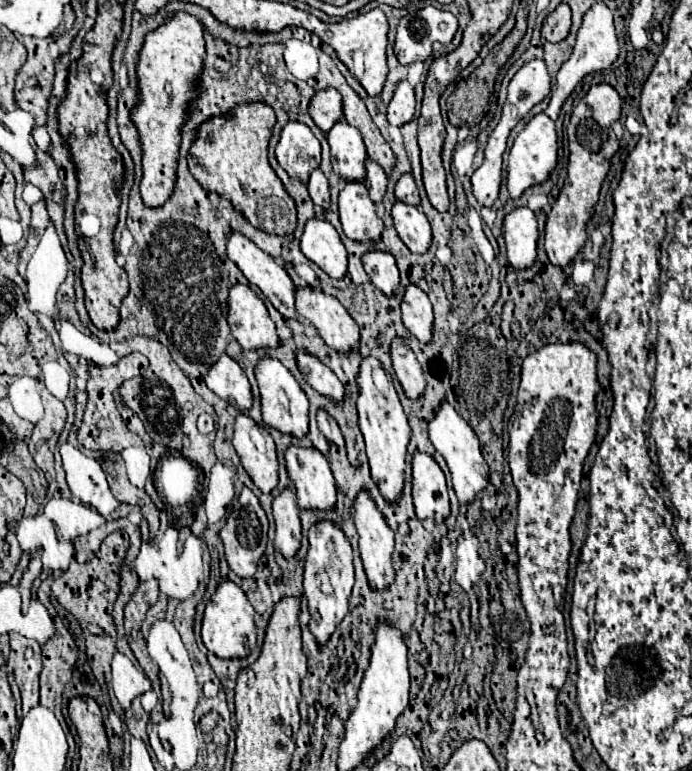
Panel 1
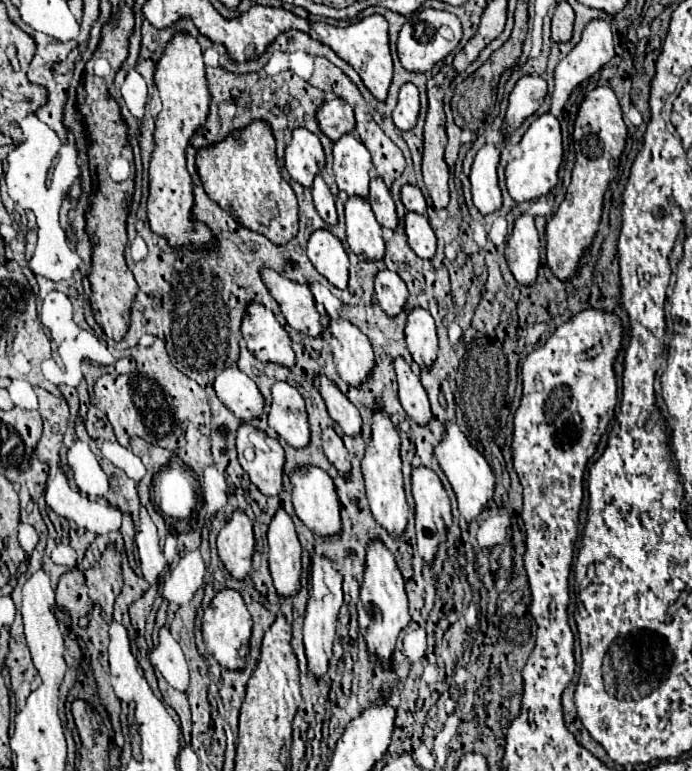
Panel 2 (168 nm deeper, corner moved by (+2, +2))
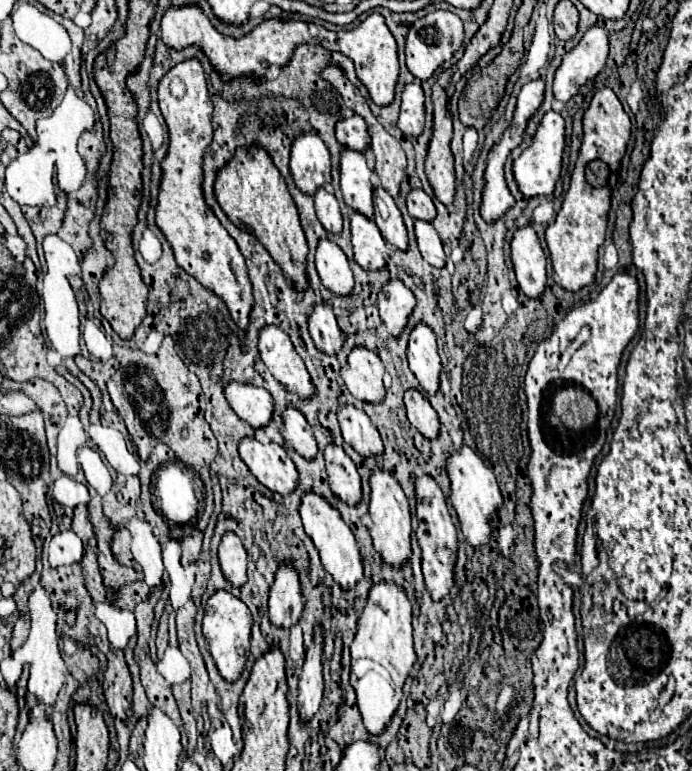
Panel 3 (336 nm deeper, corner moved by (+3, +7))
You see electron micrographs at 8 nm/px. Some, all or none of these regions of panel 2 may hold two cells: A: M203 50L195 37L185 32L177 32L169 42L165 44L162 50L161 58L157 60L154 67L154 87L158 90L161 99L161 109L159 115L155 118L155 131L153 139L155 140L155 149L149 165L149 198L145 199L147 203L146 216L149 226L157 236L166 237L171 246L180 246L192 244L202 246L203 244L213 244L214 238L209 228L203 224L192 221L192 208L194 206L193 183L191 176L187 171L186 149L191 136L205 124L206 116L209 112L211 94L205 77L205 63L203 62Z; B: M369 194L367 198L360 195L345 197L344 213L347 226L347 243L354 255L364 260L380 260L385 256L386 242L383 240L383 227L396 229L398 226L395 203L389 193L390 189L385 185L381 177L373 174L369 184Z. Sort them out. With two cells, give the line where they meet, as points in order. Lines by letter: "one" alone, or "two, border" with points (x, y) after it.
A: one
B: two, border (366, 198), (372, 213), (382, 227)

